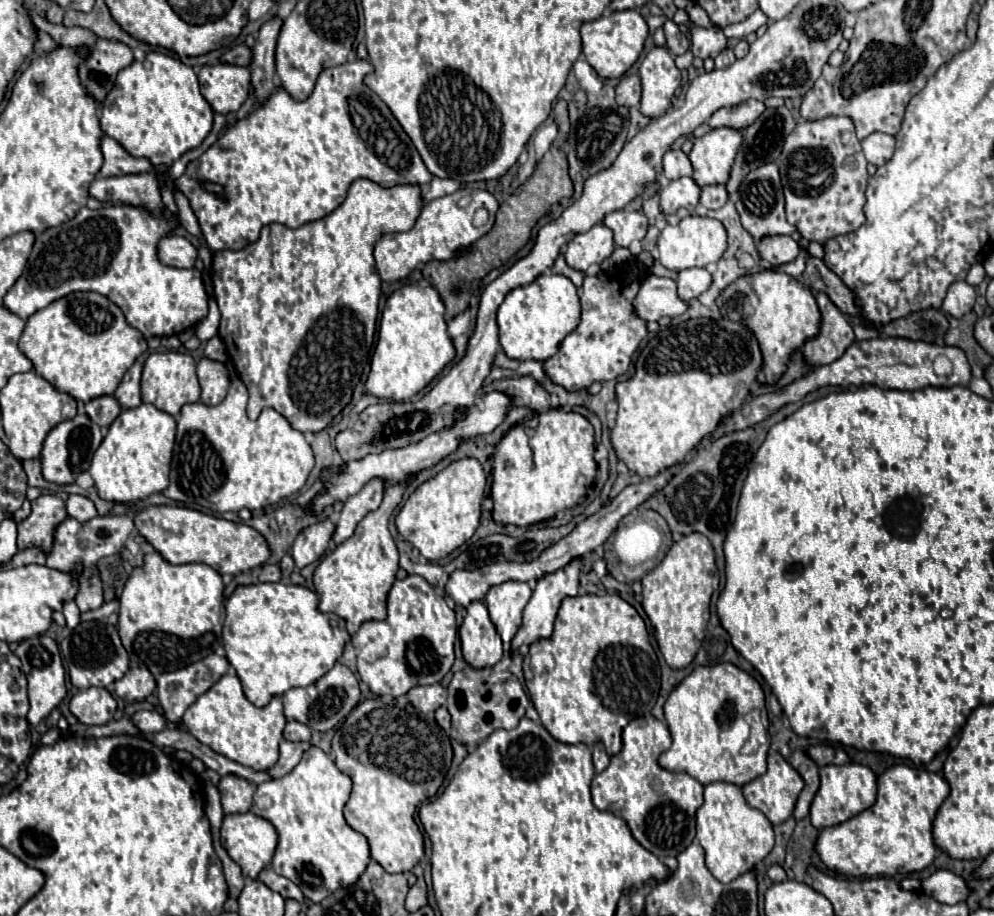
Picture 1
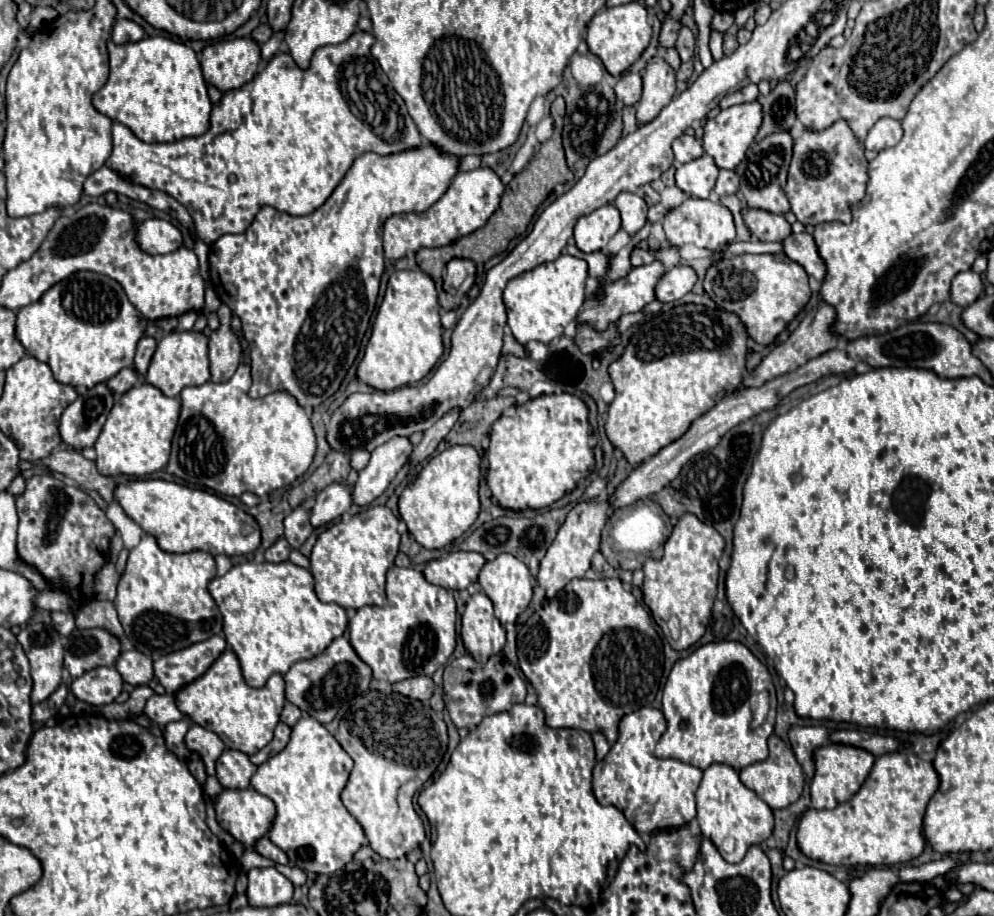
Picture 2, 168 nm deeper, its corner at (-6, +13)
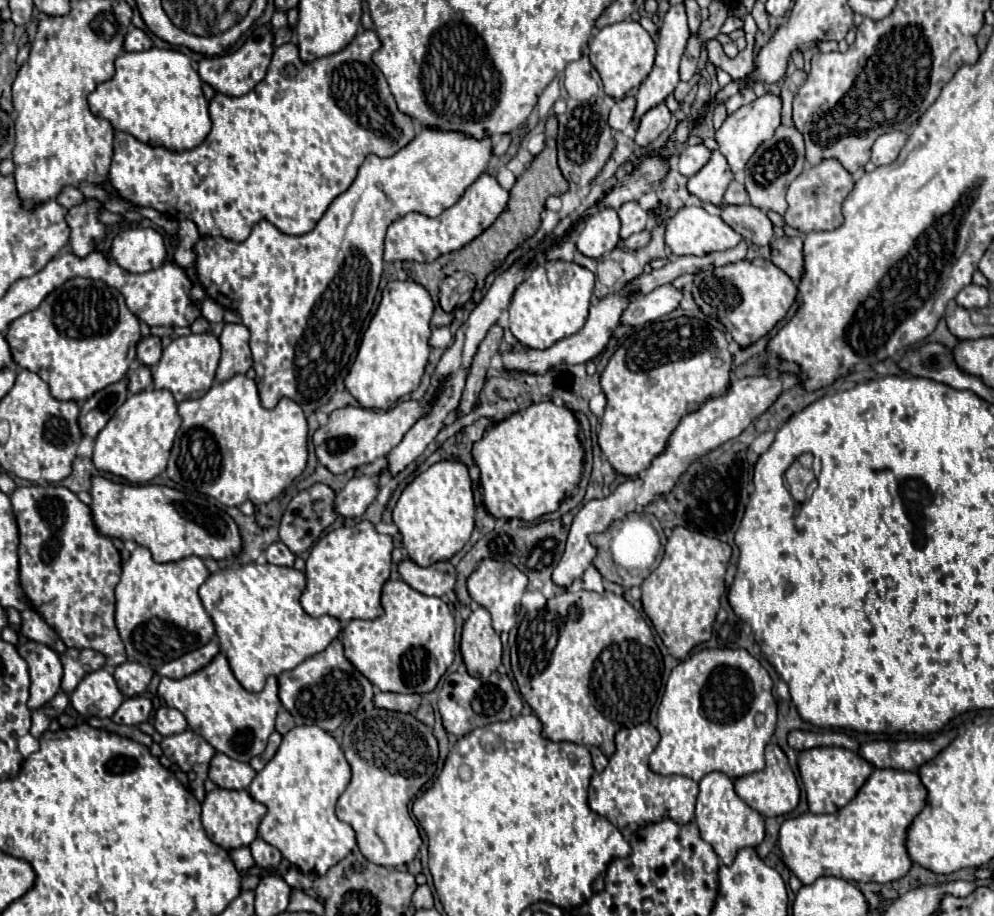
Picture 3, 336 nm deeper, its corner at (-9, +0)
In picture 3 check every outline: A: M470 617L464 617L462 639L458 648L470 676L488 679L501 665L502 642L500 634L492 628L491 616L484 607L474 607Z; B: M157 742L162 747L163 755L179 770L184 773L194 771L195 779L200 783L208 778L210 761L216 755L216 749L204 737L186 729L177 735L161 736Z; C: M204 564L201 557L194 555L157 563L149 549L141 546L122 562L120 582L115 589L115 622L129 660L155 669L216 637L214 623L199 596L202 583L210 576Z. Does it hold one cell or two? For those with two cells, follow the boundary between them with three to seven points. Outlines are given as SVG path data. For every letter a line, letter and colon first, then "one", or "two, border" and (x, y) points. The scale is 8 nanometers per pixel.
A: one
B: one
C: one

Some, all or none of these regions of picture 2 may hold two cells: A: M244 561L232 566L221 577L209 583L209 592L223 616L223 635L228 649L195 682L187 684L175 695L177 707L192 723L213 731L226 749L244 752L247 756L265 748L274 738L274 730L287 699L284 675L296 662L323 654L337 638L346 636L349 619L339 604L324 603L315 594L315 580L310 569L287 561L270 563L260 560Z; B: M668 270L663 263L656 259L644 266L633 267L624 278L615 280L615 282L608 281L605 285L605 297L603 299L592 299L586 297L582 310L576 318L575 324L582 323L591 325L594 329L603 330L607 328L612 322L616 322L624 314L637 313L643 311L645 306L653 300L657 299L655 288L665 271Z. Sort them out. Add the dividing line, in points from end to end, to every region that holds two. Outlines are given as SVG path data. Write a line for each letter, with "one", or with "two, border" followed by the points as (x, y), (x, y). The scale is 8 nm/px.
A: two, border (229, 648), (238, 660), (242, 678), (252, 687), (259, 688), (273, 673), (283, 675)
B: one

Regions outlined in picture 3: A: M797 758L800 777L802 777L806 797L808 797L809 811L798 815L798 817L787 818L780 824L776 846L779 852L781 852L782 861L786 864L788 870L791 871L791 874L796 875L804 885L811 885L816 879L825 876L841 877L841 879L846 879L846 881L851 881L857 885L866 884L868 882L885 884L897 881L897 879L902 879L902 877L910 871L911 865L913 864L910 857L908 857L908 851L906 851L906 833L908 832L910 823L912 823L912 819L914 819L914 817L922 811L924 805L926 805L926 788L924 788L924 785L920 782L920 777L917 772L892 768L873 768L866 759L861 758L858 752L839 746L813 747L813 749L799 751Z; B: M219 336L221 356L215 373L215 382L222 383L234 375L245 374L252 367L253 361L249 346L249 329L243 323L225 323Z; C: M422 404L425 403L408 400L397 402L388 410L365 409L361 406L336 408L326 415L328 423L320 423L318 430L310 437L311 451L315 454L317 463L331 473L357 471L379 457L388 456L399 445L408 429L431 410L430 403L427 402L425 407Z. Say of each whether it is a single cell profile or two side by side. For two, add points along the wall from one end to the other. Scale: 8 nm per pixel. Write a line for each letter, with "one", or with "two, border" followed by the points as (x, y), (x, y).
A: two, border (873, 768), (855, 795), (834, 812), (815, 813), (809, 809)
B: one
C: one

